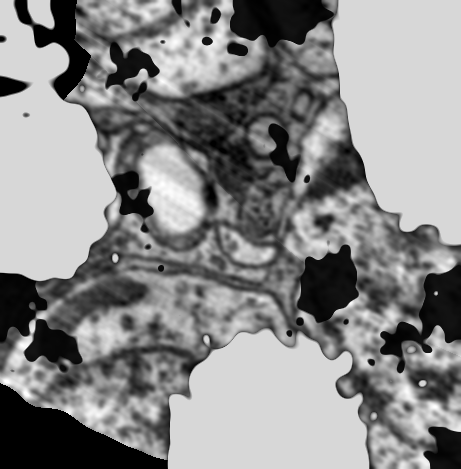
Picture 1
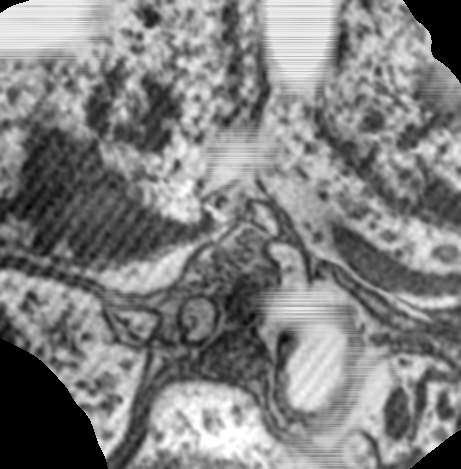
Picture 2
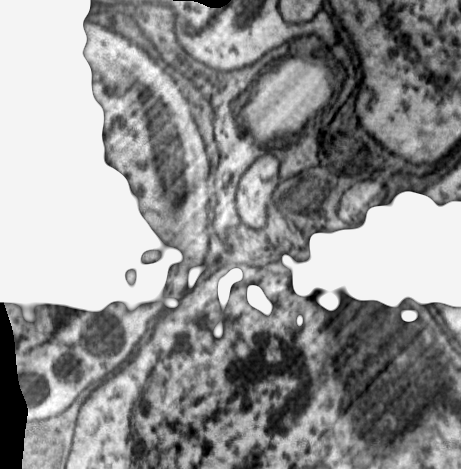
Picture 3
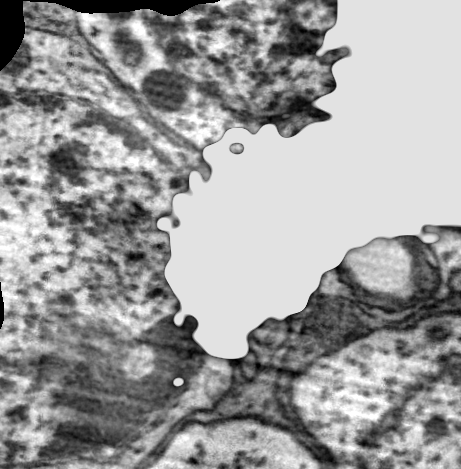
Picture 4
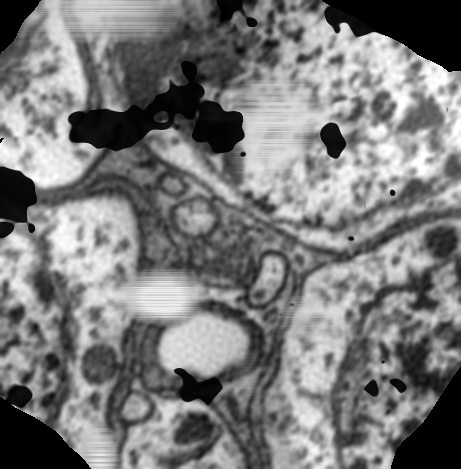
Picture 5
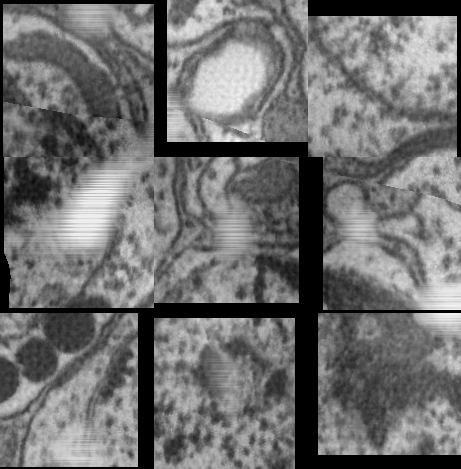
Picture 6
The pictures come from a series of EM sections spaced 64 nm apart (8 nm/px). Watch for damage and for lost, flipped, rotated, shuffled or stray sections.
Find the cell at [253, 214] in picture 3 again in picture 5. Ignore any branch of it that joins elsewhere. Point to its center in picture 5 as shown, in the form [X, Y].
[273, 269]

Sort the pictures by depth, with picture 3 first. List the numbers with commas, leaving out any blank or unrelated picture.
3, 2, 6, 1, 4, 5

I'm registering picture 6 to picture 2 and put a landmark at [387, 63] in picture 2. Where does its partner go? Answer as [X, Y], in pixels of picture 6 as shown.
[20, 264]

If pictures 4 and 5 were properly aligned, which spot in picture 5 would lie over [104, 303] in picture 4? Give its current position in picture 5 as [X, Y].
[243, 88]

